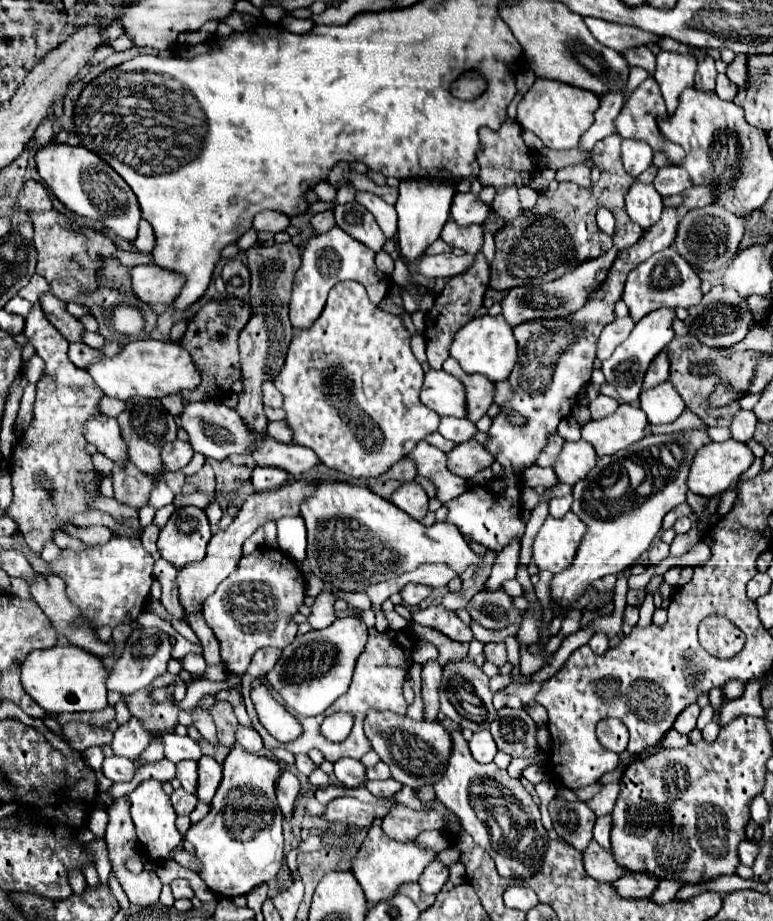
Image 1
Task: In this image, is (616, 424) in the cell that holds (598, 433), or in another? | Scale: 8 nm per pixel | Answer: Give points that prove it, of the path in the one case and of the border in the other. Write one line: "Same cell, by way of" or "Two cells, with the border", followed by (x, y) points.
Same cell, by way of (601, 429)

